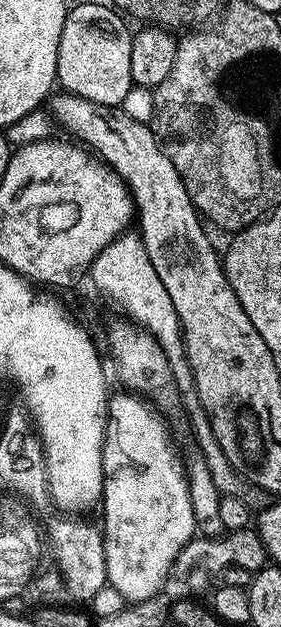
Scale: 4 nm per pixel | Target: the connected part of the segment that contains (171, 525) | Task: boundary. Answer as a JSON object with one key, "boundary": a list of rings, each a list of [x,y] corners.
{"boundary":[[[124,393],[125,395],[114,394],[109,401],[109,413],[107,426],[105,429],[105,443],[101,447],[101,468],[103,469],[103,477],[105,484],[101,490],[103,496],[103,504],[105,503],[105,531],[103,530],[103,542],[105,544],[105,574],[108,586],[113,587],[123,598],[126,604],[135,604],[147,601],[153,595],[162,594],[166,579],[172,572],[176,558],[183,554],[186,550],[185,542],[189,538],[194,538],[195,530],[192,521],[191,502],[188,501],[187,487],[183,485],[181,478],[178,478],[178,472],[172,467],[173,461],[169,458],[169,452],[165,449],[165,444],[169,441],[165,427],[157,421],[158,416],[146,402],[144,398],[138,397],[133,393]]]}

